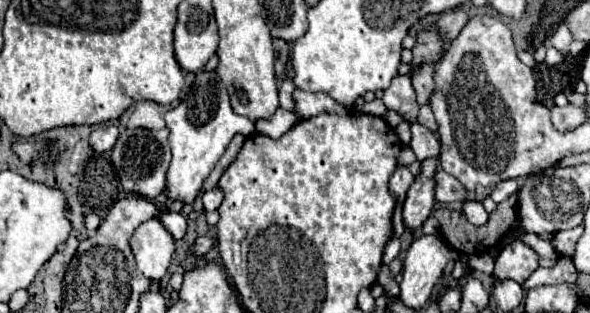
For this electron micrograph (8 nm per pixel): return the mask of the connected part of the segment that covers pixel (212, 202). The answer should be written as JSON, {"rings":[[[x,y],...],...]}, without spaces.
{"rings":[[[218,187],[212,189],[212,191],[206,191],[202,195],[202,201],[204,201],[206,211],[216,211],[220,207],[220,203],[222,203],[222,191]]]}

